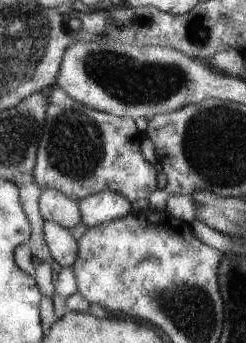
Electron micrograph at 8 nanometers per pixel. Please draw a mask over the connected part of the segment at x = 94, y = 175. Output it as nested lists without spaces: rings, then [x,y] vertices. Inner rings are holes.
[[[56,86],[48,91],[48,98],[43,133],[37,146],[33,171],[34,180],[42,190],[54,189],[78,202],[87,196],[108,190],[123,194],[132,203],[148,198],[157,189],[156,168],[140,151],[140,143],[145,133],[137,127],[135,119],[117,117],[80,104]]]

